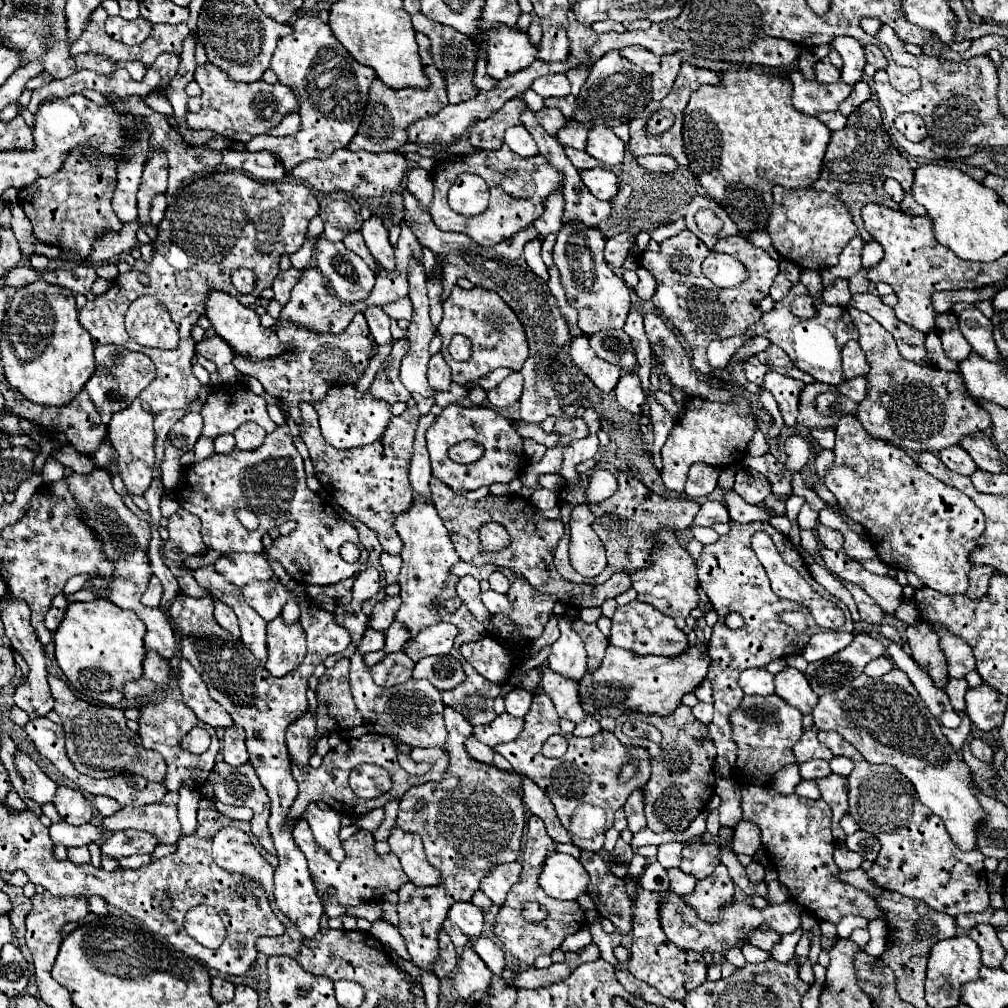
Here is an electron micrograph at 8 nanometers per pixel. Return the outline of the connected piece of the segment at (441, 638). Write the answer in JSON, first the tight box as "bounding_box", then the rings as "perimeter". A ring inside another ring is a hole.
{"bounding_box":[402,622,458,664],"perimeter":[[[438,622],[436,626],[426,626],[424,630],[420,630],[420,634],[416,634],[416,638],[412,638],[412,642],[404,644],[402,652],[408,654],[408,658],[412,658],[414,664],[426,656],[448,654],[452,650],[456,634],[458,634],[456,626],[446,622]]]}

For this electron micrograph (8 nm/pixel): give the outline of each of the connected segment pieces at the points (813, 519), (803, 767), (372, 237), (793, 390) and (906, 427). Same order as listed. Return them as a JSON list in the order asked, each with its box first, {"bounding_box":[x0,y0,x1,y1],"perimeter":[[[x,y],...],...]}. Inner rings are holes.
[{"bounding_box":[798,504,818,530],"perimeter":[[[804,504],[800,514],[798,514],[798,526],[800,528],[808,528],[808,530],[816,530],[816,526],[818,526],[818,512],[812,510],[808,504]]]},{"bounding_box":[800,760,832,780],"perimeter":[[[808,760],[808,762],[800,764],[800,776],[804,780],[818,780],[818,778],[826,778],[830,774],[832,774],[832,770],[826,760]]]},{"bounding_box":[360,216,394,270],"perimeter":[[[378,216],[368,218],[360,232],[362,232],[364,242],[366,242],[370,254],[374,256],[374,260],[384,270],[394,270],[394,248],[388,242],[388,230],[384,228],[382,220]]]},{"bounding_box":[764,372,804,426],"perimeter":[[[768,372],[764,376],[764,388],[774,396],[778,408],[782,412],[784,424],[794,426],[798,416],[798,396],[804,384],[800,380],[792,380],[788,376],[780,376],[778,372]]]},{"bounding_box":[848,308,992,454],"perimeter":[[[854,308],[848,312],[858,328],[858,342],[870,366],[870,372],[866,374],[868,396],[858,404],[856,414],[870,436],[892,442],[902,450],[928,450],[936,454],[946,446],[958,444],[962,436],[984,432],[992,426],[990,414],[968,398],[960,374],[906,362],[900,356],[892,334],[872,316]]]}]

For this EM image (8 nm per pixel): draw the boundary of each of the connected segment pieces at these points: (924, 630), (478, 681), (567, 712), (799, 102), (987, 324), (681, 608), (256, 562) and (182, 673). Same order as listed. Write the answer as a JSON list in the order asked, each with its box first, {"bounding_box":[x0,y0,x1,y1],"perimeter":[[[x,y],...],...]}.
[{"bounding_box":[906,620,948,690],"perimeter":[[[922,620],[916,626],[908,626],[906,630],[906,642],[910,644],[910,656],[914,662],[928,672],[932,678],[934,686],[944,690],[948,682],[948,672],[946,672],[946,660],[940,650],[940,638],[938,634]]]},{"bounding_box":[442,658,502,726],"perimeter":[[[460,658],[460,664],[464,666],[464,682],[456,686],[454,690],[442,692],[444,706],[452,706],[458,710],[458,714],[464,714],[472,726],[478,724],[490,724],[496,718],[496,712],[492,708],[494,698],[500,696],[502,686],[488,682],[484,676],[480,676],[470,662]]]},{"bounding_box":[542,666,588,724],"perimeter":[[[544,666],[542,668],[542,688],[554,702],[560,718],[568,718],[576,724],[580,724],[580,722],[584,722],[584,718],[588,718],[588,714],[584,712],[584,708],[580,704],[576,682],[562,678],[560,674],[556,674]]]},{"bounding_box":[790,72,850,116],"perimeter":[[[790,72],[790,80],[794,84],[794,108],[816,116],[818,112],[828,112],[828,110],[838,110],[840,102],[850,94],[850,86],[844,82],[834,82],[834,84],[820,84],[816,80],[808,82],[800,72]]]},{"bounding_box":[958,308,1000,362],"perimeter":[[[970,308],[970,310],[960,312],[958,326],[976,354],[980,354],[982,358],[986,358],[990,362],[1000,360],[998,348],[992,338],[992,322],[980,310]]]},{"bounding_box":[632,530,698,630],"perimeter":[[[660,530],[656,534],[656,546],[650,554],[652,568],[632,572],[632,588],[638,592],[638,600],[652,604],[654,608],[662,610],[666,616],[676,620],[676,626],[682,630],[686,626],[686,618],[690,616],[690,610],[698,606],[698,578],[696,578],[696,562],[694,558],[678,544],[676,534],[670,530]]]},{"bounding_box":[214,554,274,588],"perimeter":[[[226,554],[214,566],[238,588],[250,580],[270,580],[274,576],[272,566],[264,554]]]},{"bounding_box":[174,658,234,730],"perimeter":[[[180,658],[178,670],[176,670],[174,676],[178,680],[178,686],[180,686],[184,702],[194,710],[194,714],[202,722],[206,722],[206,724],[210,724],[214,728],[224,728],[224,730],[228,726],[234,726],[230,714],[218,702],[214,702],[208,696],[206,684],[202,682],[200,674],[192,668],[192,664],[186,658]]]}]

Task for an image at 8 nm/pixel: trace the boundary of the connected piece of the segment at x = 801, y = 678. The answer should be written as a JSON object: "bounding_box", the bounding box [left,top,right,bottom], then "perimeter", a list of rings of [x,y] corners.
{"bounding_box":[774,668,818,716],"perimeter":[[[786,668],[780,674],[776,674],[774,682],[776,682],[776,694],[784,698],[784,702],[800,710],[804,716],[812,714],[818,696],[810,690],[810,684],[802,672],[798,672],[796,668]]]}

